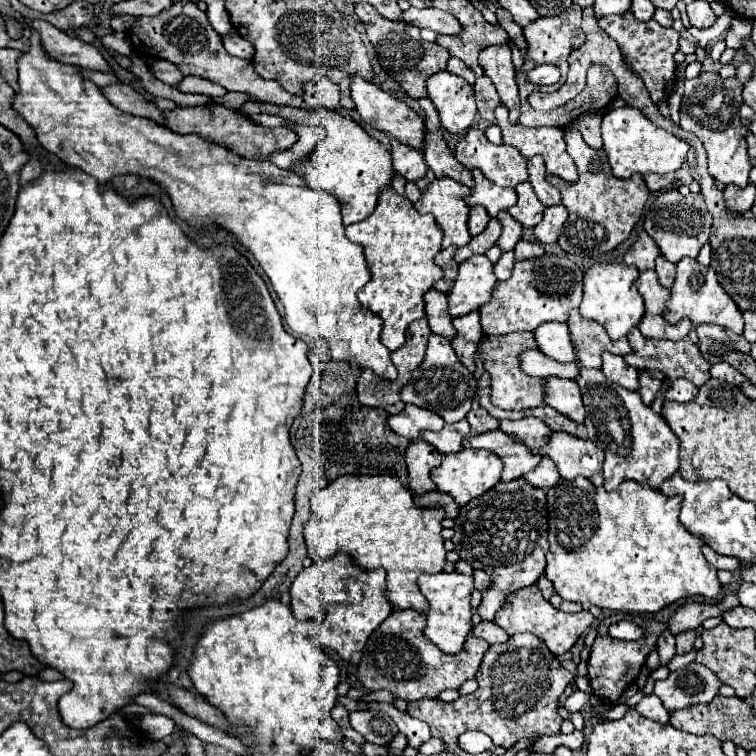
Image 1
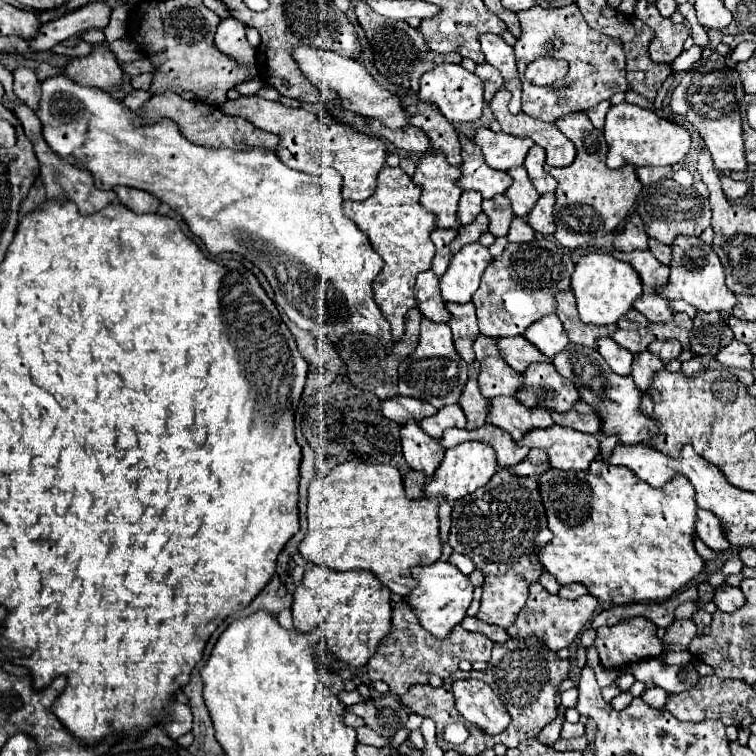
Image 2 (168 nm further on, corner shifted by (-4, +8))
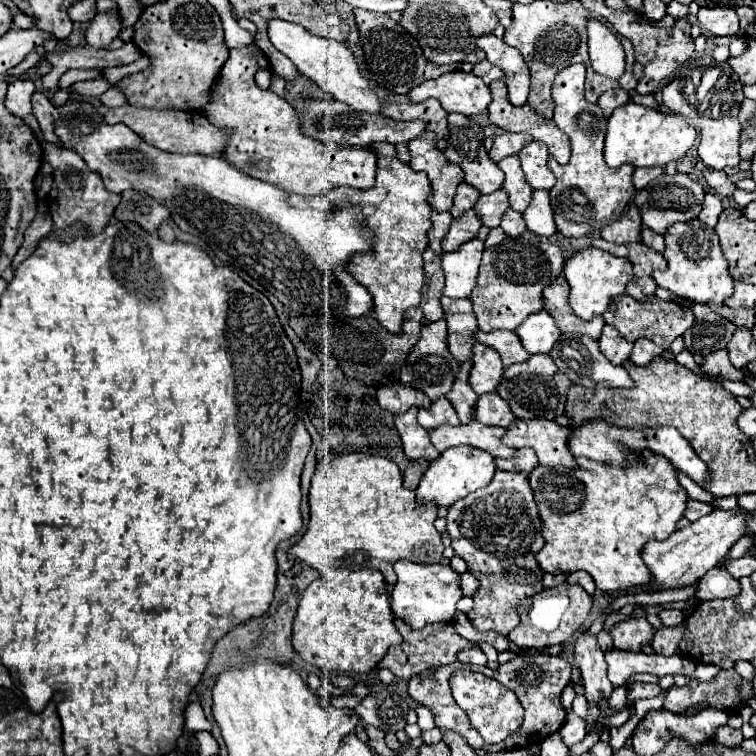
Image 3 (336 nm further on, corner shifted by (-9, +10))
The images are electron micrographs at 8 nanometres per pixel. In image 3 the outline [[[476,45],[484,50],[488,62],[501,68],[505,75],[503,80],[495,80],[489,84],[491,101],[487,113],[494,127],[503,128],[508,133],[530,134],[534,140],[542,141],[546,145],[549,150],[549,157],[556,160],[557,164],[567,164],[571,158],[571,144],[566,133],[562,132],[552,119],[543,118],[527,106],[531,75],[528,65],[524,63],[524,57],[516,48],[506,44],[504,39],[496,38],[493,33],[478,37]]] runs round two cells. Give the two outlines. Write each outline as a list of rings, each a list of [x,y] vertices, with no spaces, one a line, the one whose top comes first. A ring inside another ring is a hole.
[[[493,33],[480,36],[476,45],[484,50],[488,62],[504,71],[504,83],[508,89],[508,100],[514,106],[527,104],[530,87],[530,71],[519,51],[496,38]]]
[[[495,80],[489,84],[489,92],[491,92],[490,105],[487,108],[490,121],[494,127],[503,128],[508,133],[526,133],[530,134],[534,140],[542,141],[549,150],[549,157],[556,160],[557,164],[567,164],[571,158],[571,144],[565,132],[562,132],[552,119],[546,119],[536,114],[527,104],[524,106],[514,106],[508,100],[508,89],[503,80]]]

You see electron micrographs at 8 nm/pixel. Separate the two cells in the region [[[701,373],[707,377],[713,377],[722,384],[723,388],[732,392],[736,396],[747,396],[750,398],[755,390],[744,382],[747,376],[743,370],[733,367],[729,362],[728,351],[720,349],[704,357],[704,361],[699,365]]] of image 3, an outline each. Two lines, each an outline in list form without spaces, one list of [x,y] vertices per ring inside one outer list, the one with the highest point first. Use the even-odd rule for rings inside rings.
[[[720,349],[704,357],[704,361],[699,365],[701,373],[707,377],[720,377],[723,380],[734,382],[744,381],[747,376],[743,370],[733,367],[729,362],[728,351]]]
[[[715,377],[715,380],[718,380],[723,388],[726,388],[726,390],[732,392],[732,394],[736,396],[747,396],[747,398],[750,398],[755,392],[755,390],[744,381],[734,382],[731,380],[723,380],[723,378],[720,377]]]

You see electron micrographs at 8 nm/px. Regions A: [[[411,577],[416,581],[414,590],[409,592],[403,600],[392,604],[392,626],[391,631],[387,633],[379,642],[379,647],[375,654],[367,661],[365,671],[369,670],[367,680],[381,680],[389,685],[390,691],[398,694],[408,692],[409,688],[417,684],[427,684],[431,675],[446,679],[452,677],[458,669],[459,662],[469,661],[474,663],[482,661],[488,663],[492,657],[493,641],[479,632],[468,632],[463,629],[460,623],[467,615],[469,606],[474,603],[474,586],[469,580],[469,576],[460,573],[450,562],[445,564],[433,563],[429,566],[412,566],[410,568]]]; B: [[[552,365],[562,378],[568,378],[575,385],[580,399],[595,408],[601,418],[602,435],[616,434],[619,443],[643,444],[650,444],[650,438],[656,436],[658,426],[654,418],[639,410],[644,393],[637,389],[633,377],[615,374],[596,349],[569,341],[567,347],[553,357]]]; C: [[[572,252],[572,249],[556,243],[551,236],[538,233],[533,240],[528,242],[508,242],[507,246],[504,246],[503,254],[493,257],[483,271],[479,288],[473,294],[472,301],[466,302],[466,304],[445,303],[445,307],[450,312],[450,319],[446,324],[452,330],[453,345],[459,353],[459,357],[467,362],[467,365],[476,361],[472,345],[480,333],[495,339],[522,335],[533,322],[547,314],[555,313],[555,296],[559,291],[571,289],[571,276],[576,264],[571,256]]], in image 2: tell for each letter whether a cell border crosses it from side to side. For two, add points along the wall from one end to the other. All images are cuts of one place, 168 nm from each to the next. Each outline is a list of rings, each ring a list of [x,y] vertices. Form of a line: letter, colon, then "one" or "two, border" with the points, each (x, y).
A: two, border (404, 598), (418, 623), (436, 637), (444, 637), (457, 624), (459, 625)
B: one
C: two, border (472, 300), (475, 316), (480, 332)

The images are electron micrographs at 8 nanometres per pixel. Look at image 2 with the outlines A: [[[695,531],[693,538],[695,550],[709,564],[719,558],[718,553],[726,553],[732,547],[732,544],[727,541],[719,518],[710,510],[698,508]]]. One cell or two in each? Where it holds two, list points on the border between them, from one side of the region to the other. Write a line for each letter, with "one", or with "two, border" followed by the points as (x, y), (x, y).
A: two, border (696, 533), (703, 542), (717, 553)

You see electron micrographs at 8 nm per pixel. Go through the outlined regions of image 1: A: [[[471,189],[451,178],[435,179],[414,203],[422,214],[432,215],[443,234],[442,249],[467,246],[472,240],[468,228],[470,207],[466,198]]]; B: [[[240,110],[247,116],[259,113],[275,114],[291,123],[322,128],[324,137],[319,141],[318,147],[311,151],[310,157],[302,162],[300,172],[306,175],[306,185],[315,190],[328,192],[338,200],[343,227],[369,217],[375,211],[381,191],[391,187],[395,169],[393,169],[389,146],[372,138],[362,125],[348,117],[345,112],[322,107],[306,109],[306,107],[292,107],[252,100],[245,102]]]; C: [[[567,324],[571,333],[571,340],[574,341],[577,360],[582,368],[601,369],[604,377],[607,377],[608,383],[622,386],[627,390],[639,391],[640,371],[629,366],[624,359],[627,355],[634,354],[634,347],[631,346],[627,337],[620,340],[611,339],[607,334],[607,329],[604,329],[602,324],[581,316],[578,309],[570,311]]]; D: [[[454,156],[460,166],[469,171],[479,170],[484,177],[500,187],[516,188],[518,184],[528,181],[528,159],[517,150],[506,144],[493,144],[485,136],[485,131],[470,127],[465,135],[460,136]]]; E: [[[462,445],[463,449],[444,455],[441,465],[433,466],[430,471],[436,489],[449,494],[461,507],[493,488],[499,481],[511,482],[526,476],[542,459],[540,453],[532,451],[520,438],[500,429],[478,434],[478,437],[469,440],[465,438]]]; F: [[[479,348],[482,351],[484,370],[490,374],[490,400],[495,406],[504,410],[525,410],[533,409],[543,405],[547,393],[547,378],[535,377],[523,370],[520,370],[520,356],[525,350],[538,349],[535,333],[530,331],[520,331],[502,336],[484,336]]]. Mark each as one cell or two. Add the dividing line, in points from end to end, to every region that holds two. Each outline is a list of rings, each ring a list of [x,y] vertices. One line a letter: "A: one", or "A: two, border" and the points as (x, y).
A: one
B: one
C: two, border (624, 356), (607, 350), (601, 356), (600, 368)
D: one
E: two, border (464, 447), (483, 448), (493, 452), (503, 465), (500, 473), (501, 480)
F: one

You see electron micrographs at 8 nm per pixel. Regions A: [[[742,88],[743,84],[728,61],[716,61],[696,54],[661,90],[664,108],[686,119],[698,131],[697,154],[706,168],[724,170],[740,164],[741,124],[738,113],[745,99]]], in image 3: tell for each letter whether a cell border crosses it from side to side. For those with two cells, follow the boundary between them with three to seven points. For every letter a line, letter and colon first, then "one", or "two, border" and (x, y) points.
A: one

